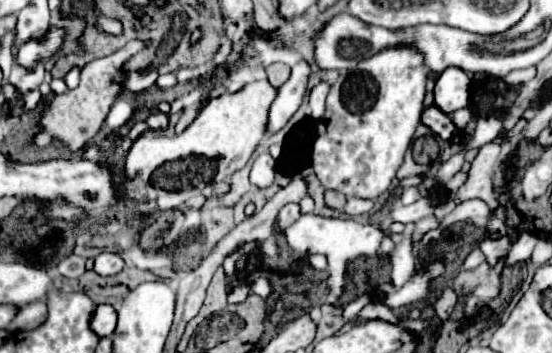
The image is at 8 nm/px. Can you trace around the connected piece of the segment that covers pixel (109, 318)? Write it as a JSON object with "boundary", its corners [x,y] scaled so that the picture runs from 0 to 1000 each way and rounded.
{"boundary":[[[185,861],[185,867],[178,867],[174,884],[170,884],[167,912],[163,912],[163,929],[167,929],[178,952],[203,952],[207,935],[210,935],[210,907],[214,907],[214,890],[210,890],[207,867]]]}

